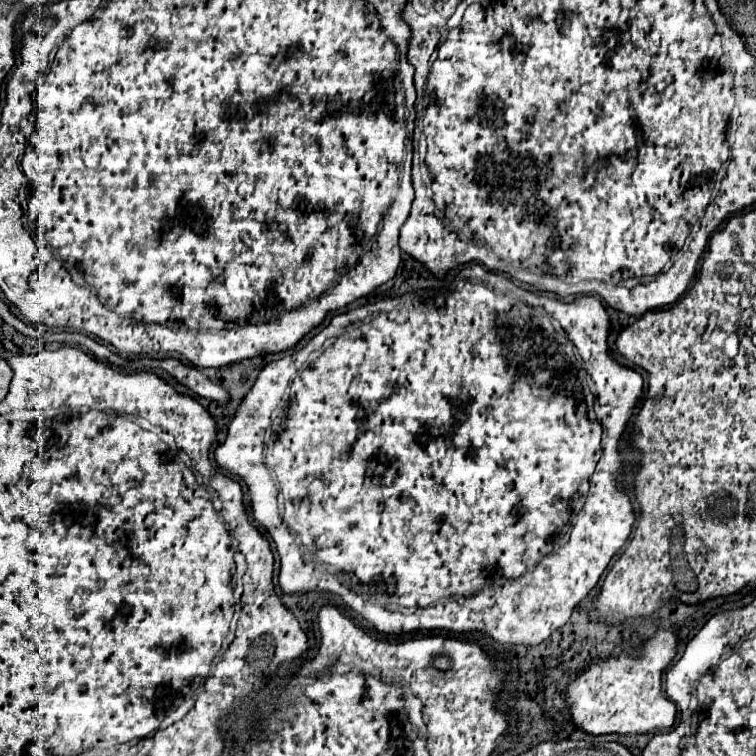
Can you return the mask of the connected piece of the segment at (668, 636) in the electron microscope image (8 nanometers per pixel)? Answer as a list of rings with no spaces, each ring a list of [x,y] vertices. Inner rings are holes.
[[[659,630],[641,650],[631,650],[625,654],[625,658],[609,658],[601,662],[593,662],[589,670],[581,672],[577,680],[573,680],[567,688],[567,706],[571,708],[573,720],[577,726],[581,726],[591,736],[597,734],[647,734],[651,730],[669,730],[675,722],[677,708],[675,704],[663,694],[661,688],[661,672],[675,656],[677,638],[675,630]]]

